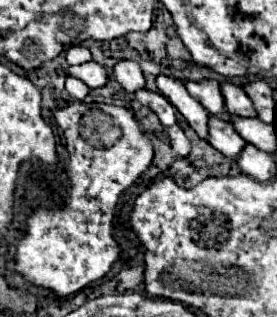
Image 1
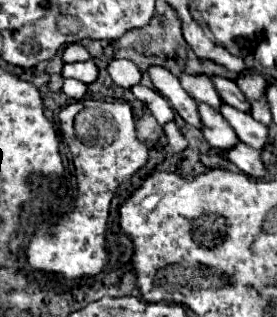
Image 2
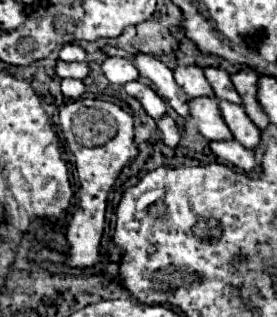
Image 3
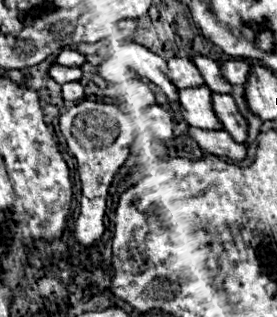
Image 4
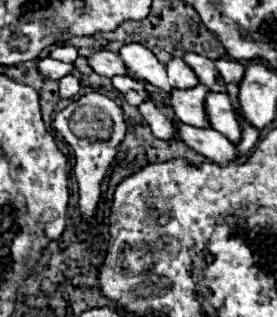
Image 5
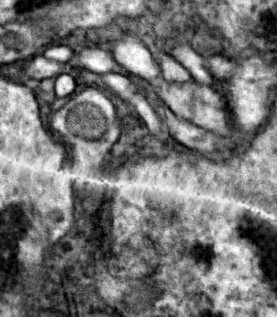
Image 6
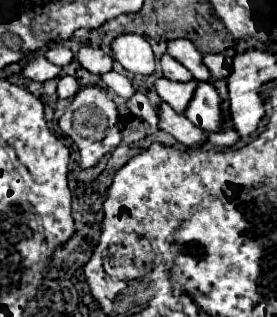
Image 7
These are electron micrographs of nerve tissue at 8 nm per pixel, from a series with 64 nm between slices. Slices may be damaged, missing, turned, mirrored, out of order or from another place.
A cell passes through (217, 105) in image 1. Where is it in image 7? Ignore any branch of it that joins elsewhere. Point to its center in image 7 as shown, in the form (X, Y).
(172, 69)

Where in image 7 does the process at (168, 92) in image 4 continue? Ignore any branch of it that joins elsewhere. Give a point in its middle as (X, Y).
(132, 51)

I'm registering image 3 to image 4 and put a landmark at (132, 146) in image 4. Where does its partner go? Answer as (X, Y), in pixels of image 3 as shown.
(128, 142)

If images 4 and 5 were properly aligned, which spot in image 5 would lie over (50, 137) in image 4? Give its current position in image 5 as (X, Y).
(48, 133)

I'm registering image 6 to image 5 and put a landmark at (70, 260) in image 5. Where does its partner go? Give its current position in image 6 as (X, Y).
(73, 261)

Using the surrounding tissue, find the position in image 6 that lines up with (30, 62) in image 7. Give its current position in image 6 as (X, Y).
(27, 61)

